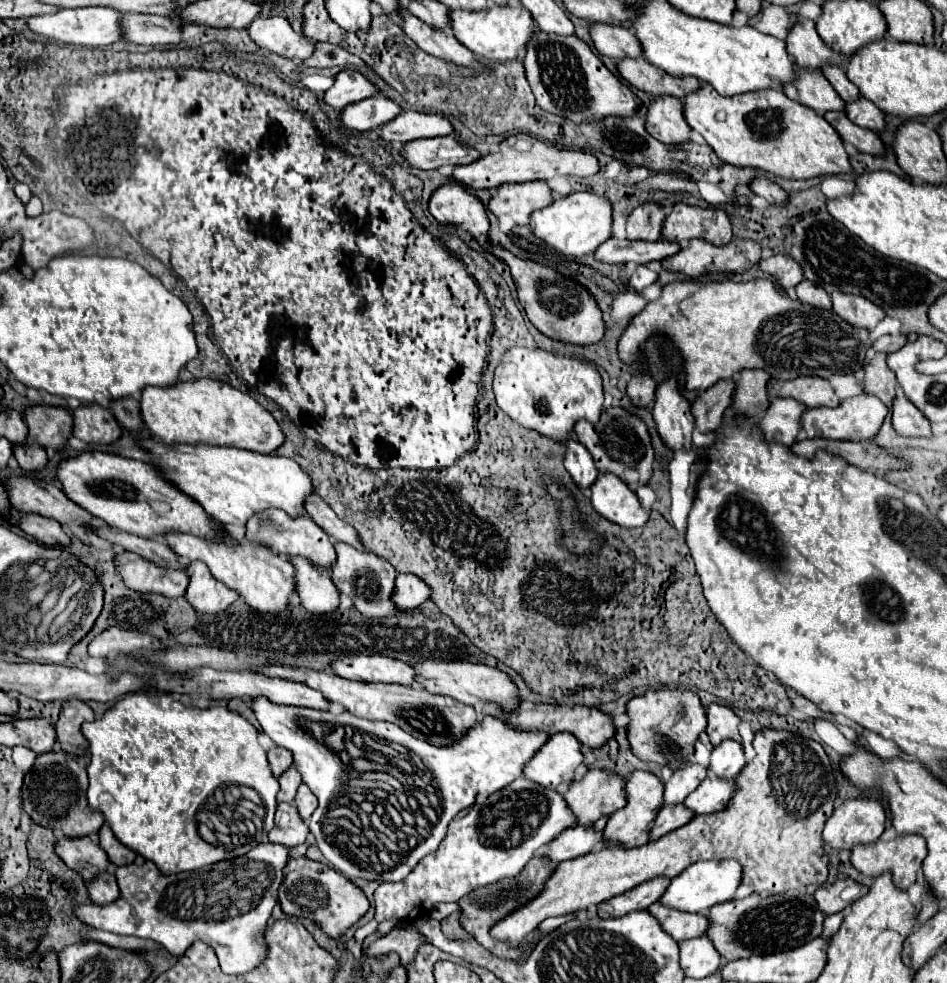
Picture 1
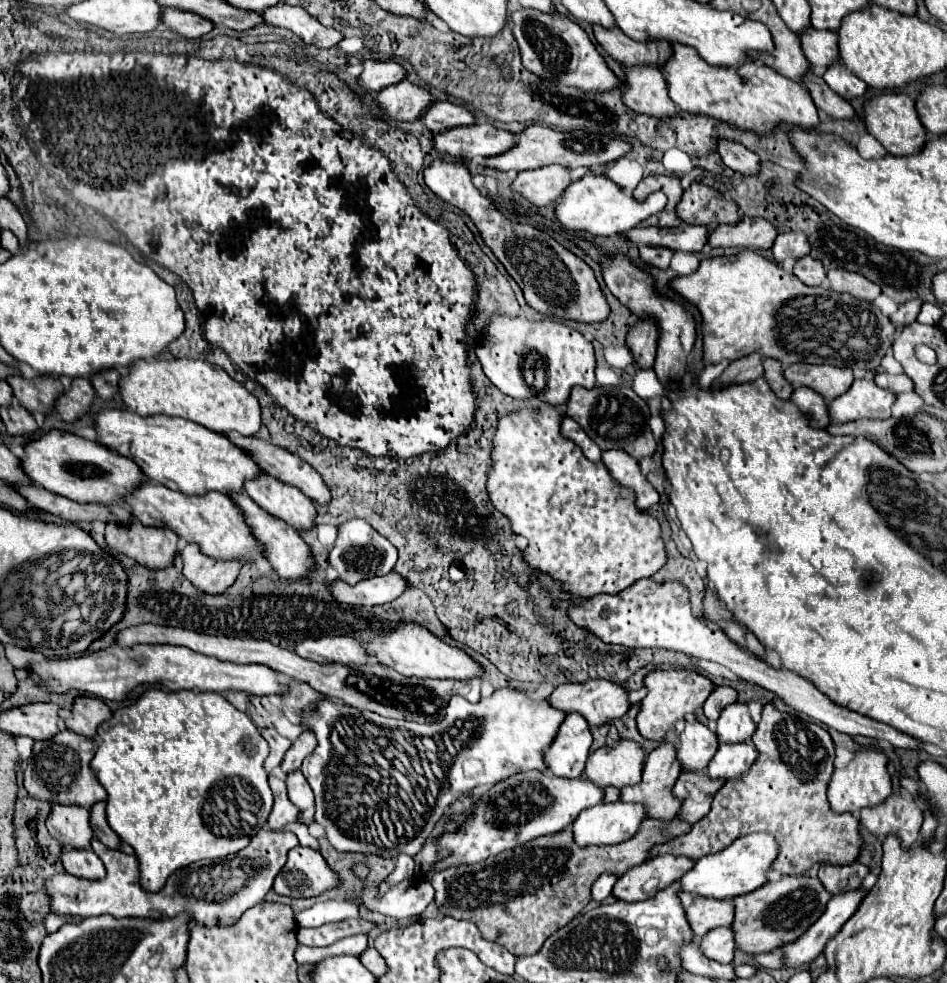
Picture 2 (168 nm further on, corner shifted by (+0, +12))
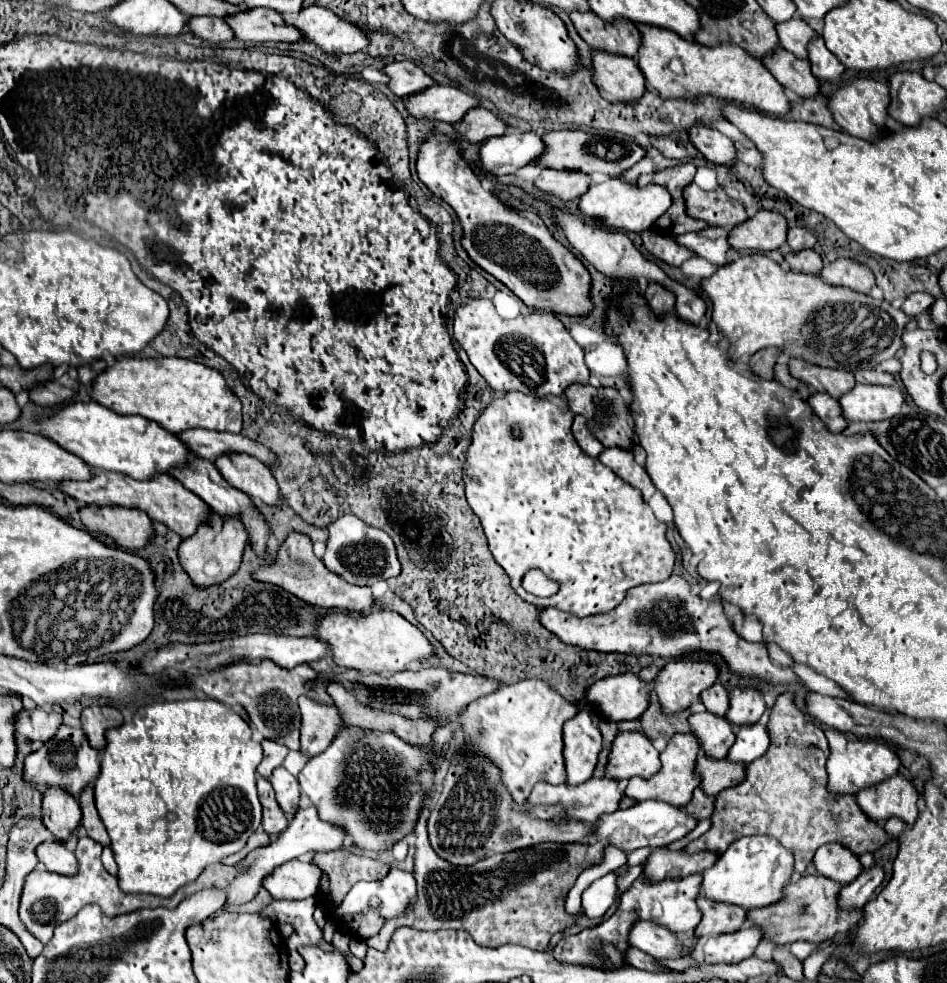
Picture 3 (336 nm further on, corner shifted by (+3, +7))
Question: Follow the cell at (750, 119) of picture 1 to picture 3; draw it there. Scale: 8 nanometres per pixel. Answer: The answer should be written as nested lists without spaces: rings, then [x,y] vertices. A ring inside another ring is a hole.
[[[636,24],[644,40],[640,40],[638,66],[646,78],[646,84],[656,88],[660,96],[702,96],[714,94],[728,102],[738,102],[748,108],[756,108],[764,114],[786,116],[790,112],[790,100],[784,94],[784,88],[778,80],[766,70],[766,66],[748,56],[736,44],[720,44],[716,48],[702,46],[698,42],[680,40],[680,36],[672,36],[672,32],[664,32],[664,28],[644,28],[644,24]]]

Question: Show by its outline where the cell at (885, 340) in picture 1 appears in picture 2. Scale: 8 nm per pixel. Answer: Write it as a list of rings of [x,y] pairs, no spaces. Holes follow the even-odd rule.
[[[907,301],[907,303],[903,303],[903,305],[891,315],[891,323],[893,323],[895,327],[907,327],[907,325],[911,325],[911,323],[917,319],[917,315],[919,315],[921,305],[923,305],[923,303],[919,303],[919,301]]]

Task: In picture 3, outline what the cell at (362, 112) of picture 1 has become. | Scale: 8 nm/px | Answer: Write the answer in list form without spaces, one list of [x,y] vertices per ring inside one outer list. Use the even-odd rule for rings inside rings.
[[[430,86],[424,92],[404,98],[406,108],[416,118],[432,118],[456,124],[464,118],[468,110],[480,106],[474,94],[460,90],[458,86]]]

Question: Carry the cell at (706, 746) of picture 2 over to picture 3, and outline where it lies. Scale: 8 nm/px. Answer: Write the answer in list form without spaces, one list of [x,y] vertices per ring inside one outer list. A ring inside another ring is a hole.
[[[700,712],[692,714],[688,722],[704,754],[710,758],[724,758],[728,754],[728,748],[732,746],[732,740],[736,740],[734,728],[732,724],[728,724],[724,716],[712,716],[712,712]]]

